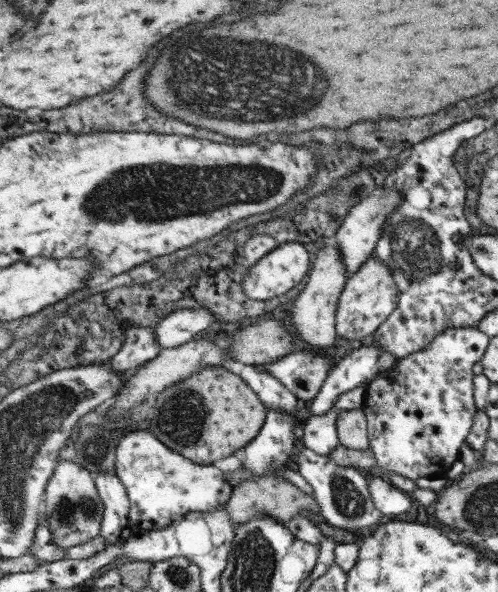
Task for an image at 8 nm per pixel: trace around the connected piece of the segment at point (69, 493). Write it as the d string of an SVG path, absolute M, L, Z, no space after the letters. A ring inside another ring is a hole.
M61 460L56 465L55 474L49 480L46 492L45 514L49 516L54 542L61 547L72 548L83 545L99 537L102 532L104 505L96 486L96 478L88 469L76 461Z

